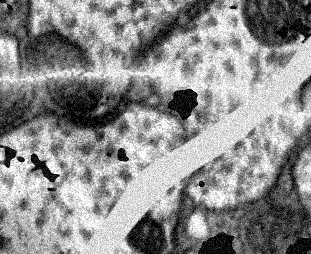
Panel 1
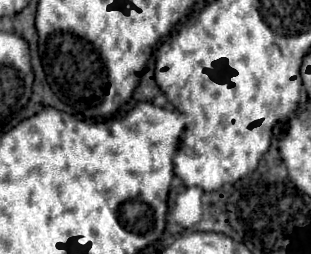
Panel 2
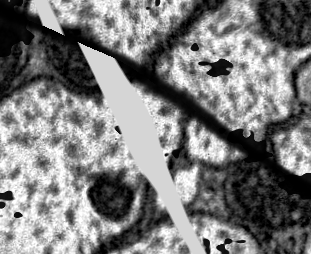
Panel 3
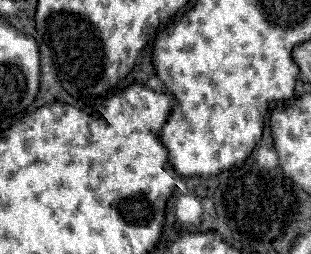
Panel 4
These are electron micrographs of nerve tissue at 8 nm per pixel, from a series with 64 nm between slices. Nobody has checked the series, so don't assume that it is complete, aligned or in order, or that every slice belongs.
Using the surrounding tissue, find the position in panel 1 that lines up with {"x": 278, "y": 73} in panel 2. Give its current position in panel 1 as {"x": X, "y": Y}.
{"x": 260, "y": 80}

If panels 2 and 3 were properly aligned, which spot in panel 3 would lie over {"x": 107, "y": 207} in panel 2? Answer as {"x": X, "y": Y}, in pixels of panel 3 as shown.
{"x": 89, "y": 191}

